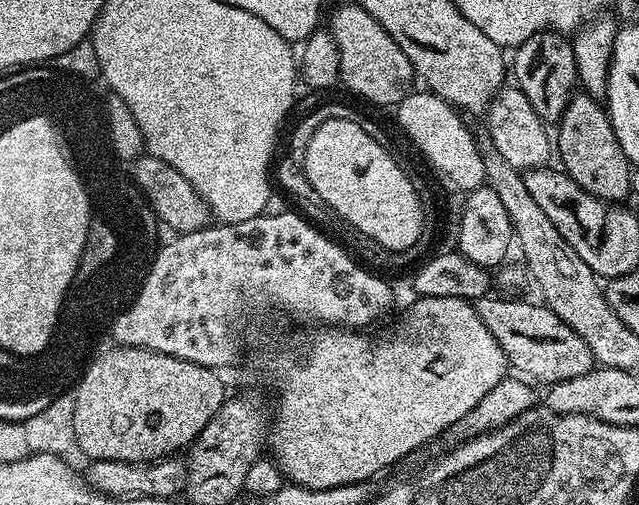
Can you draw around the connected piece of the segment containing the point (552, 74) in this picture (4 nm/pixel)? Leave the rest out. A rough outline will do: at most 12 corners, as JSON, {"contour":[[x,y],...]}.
{"contour":[[557,30],[513,54],[513,85],[536,116],[557,123],[579,85]]}

